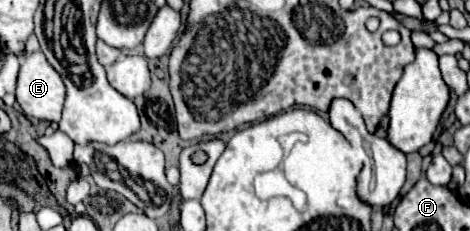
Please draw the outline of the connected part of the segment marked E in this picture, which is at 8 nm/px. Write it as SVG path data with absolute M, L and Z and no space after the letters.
M42 51L30 53L22 59L16 81L16 101L26 117L58 123L64 95L64 83Z

